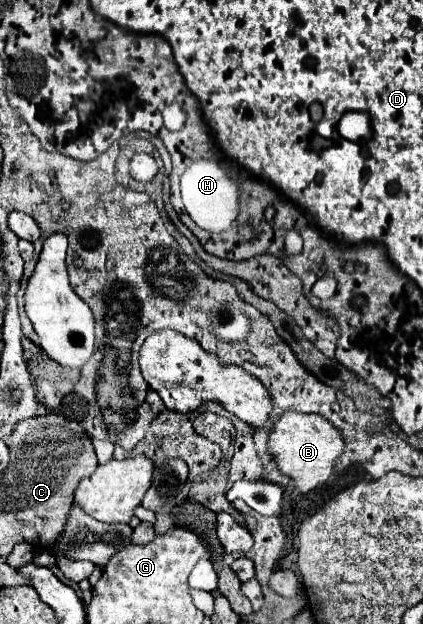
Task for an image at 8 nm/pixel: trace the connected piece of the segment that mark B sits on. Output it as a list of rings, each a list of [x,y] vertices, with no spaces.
[[[282,411],[268,433],[268,453],[276,461],[282,475],[288,475],[300,493],[308,493],[314,487],[326,483],[332,473],[334,461],[344,449],[342,435],[320,415],[306,415],[296,411]]]

